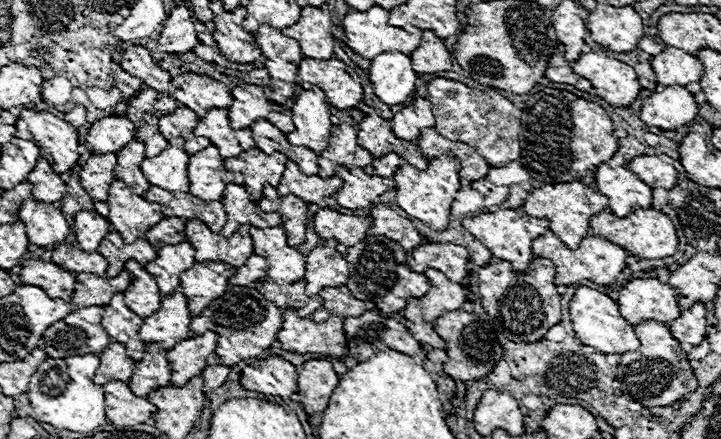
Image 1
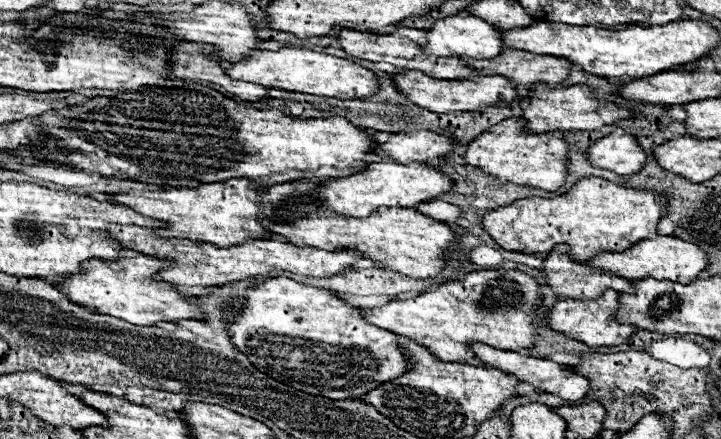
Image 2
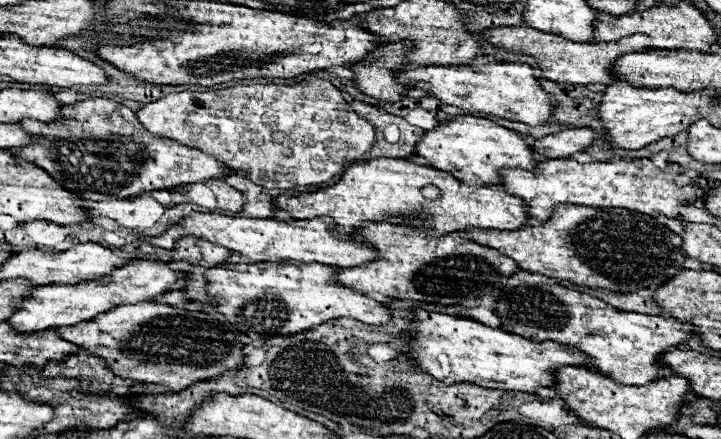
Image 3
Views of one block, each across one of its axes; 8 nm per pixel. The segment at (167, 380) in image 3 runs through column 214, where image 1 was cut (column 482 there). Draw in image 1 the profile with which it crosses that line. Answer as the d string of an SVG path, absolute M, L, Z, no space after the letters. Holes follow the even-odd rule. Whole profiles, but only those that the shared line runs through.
M464 310L448 312L434 322L434 328L440 334L440 338L446 342L448 362L444 364L444 372L454 380L462 380L462 382L478 380L490 374L492 368L502 360L502 348L498 344L498 338L488 328L488 322L480 320L476 314L468 314Z

